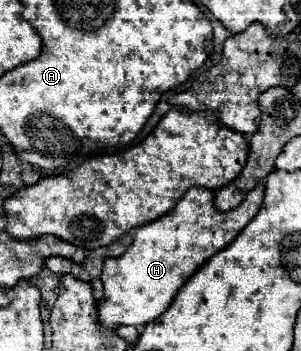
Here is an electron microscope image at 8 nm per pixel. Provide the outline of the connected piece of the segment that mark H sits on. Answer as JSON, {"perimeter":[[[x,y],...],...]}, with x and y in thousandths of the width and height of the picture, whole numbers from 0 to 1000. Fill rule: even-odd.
{"perimeter":[[[877,527],[844,533],[797,590],[738,607],[711,590],[711,550],[638,533],[545,618],[445,652],[445,687],[412,726],[352,738],[339,761],[346,846],[326,863],[326,920],[385,937],[399,926],[472,932],[525,909],[578,858],[591,823],[724,715],[757,704],[870,590]]]}

